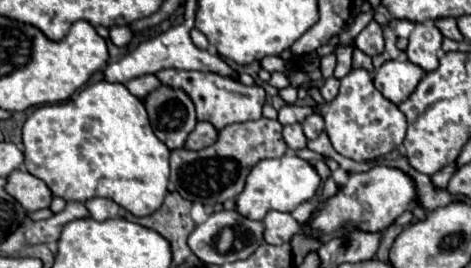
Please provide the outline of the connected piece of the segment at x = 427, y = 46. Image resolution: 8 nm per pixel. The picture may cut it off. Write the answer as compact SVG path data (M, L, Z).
M421 22L415 24L405 52L411 62L421 66L425 72L431 72L439 62L437 52L441 48L441 42L443 42L443 34L439 32L439 28L433 22Z

